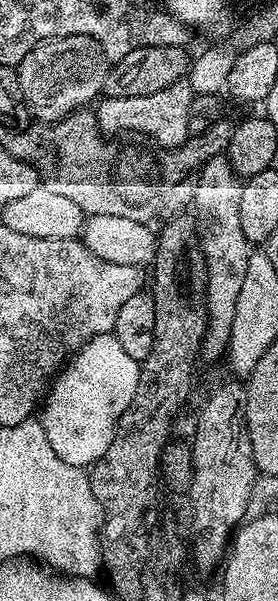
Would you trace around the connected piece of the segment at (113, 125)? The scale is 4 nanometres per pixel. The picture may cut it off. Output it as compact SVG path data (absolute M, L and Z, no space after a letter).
M181 81L162 89L162 93L150 93L146 97L114 97L113 99L104 97L94 107L96 123L108 137L135 133L137 136L147 137L159 146L177 147L190 138L187 118L190 115L193 96L191 85Z

